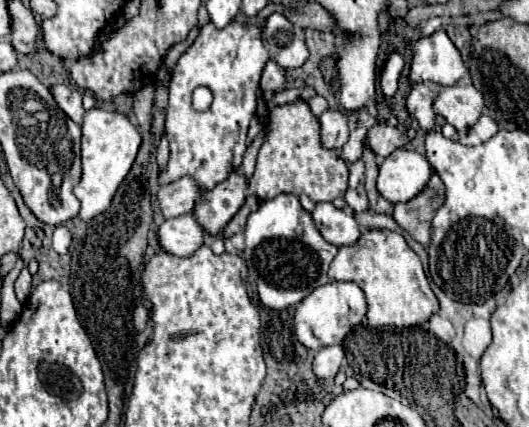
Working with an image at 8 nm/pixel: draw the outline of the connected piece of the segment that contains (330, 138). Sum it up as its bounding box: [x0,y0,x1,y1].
[319,110,349,150]

